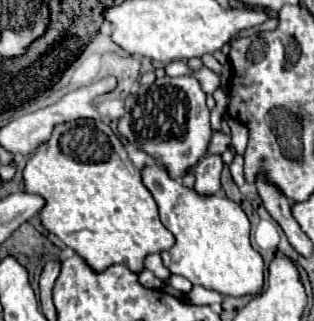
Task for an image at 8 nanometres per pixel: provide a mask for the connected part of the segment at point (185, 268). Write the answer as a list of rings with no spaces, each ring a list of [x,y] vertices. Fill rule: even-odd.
[[[158,163],[142,169],[142,183],[160,209],[160,221],[176,237],[174,247],[160,253],[170,273],[222,295],[240,297],[262,289],[264,261],[250,245],[250,223],[238,203],[226,195],[198,195],[180,179],[170,179],[168,171]]]

